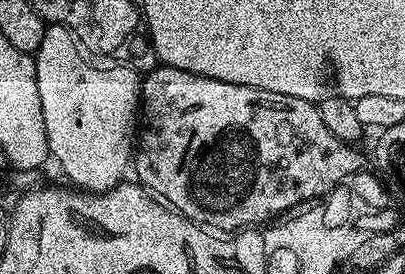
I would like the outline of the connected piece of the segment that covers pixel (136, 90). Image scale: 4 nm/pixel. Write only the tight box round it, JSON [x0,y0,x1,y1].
[33,24,141,195]

